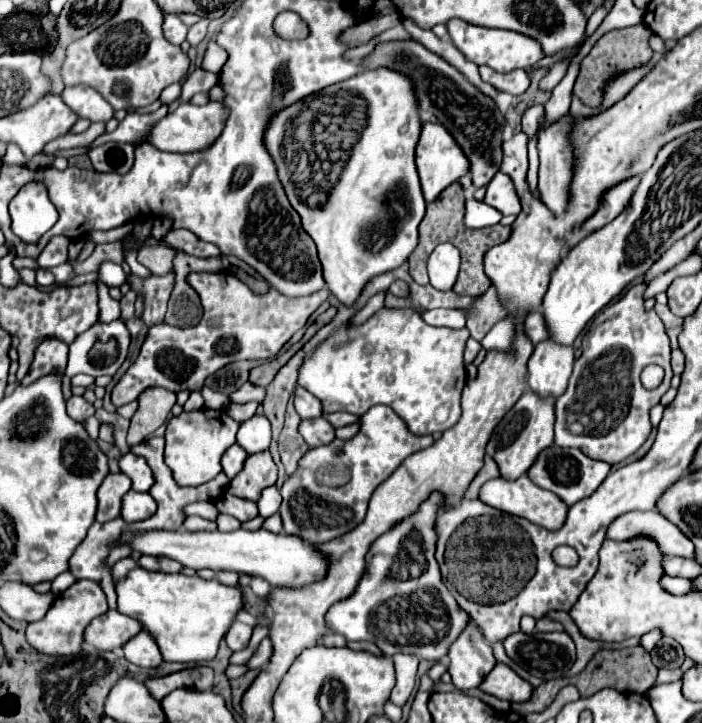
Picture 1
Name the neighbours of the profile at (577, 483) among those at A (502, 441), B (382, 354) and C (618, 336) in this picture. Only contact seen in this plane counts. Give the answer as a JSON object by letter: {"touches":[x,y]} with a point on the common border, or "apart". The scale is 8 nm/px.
{"A":{"touches":[535,456]},"B":"apart","C":{"touches":[582,452]}}

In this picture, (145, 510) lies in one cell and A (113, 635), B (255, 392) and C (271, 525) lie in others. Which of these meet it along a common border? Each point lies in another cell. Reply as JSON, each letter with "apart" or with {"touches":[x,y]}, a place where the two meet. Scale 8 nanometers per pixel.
{"A":"apart","B":"apart","C":"apart"}

